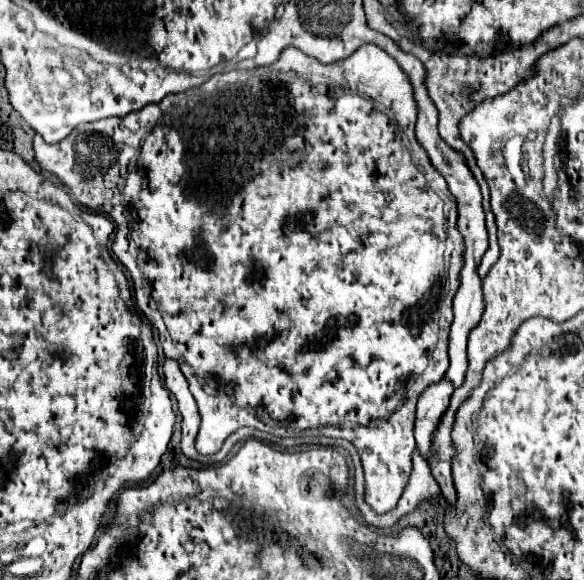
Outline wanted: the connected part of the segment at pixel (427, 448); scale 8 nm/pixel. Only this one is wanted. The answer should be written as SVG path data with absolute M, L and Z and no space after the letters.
M442 379L436 385L430 385L418 399L418 411L416 411L416 445L420 455L430 461L434 447L432 447L432 435L444 415L444 411L448 409L450 403L450 395L452 395L454 387L450 381Z

